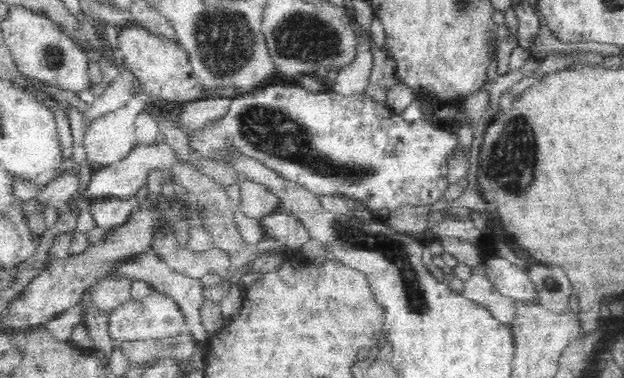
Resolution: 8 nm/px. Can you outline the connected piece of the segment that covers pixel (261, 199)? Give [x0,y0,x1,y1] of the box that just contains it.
[240,180,278,221]

